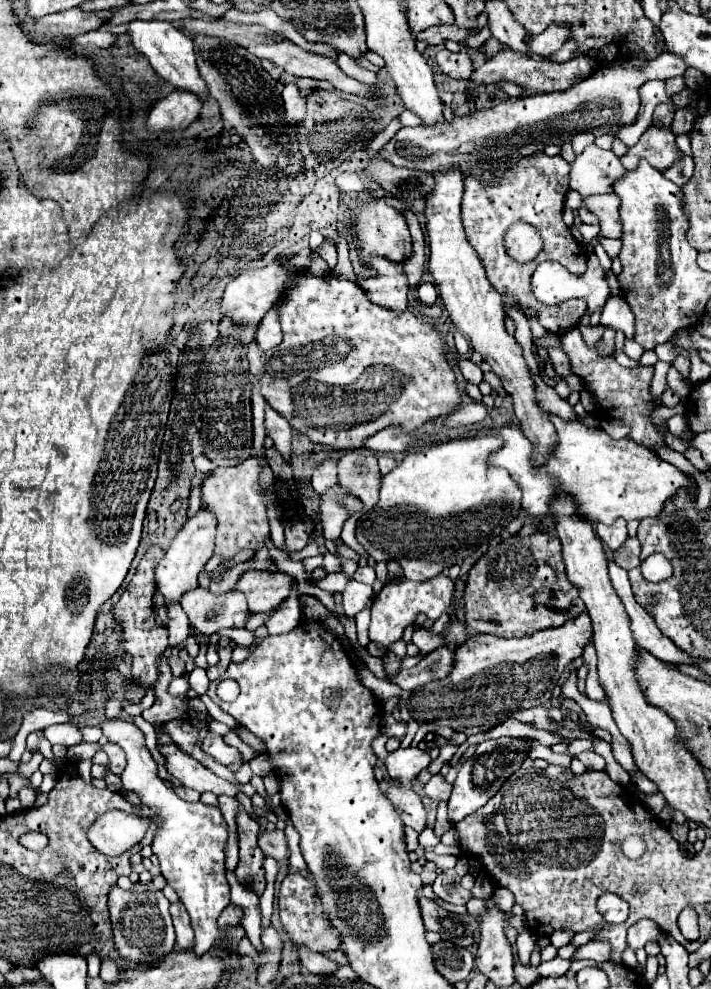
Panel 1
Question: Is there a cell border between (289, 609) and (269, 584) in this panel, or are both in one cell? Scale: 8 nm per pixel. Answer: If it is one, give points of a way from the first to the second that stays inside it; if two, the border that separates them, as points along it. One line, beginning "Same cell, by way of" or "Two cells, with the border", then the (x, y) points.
Two cells, with the border (271, 613), (271, 611), (274, 611), (283, 602), (283, 599), (286, 599), (289, 596), (290, 586), (292, 586), (293, 581)

